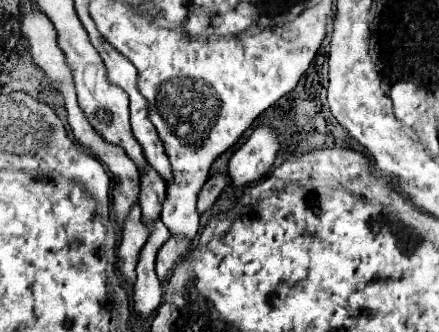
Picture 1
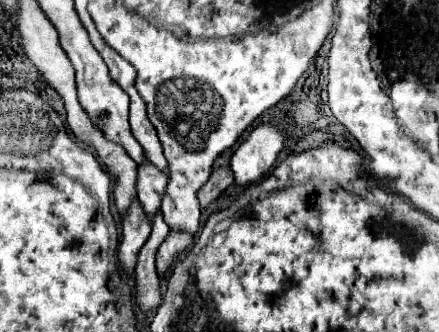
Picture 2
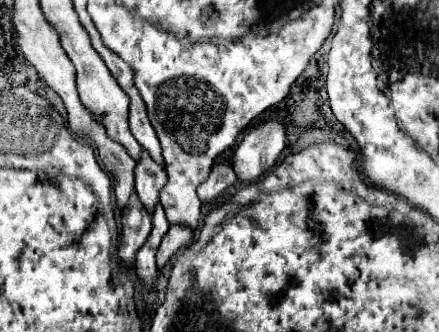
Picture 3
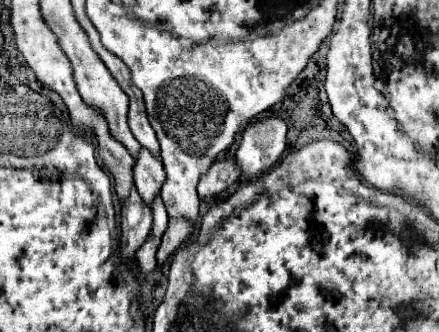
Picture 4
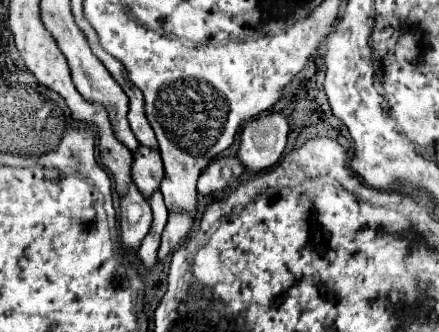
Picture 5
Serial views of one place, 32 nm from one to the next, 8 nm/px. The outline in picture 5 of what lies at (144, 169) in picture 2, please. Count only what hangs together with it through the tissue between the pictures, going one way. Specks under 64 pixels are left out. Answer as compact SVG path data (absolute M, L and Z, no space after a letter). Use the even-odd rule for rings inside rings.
M140 146L140 150L134 152L134 162L132 162L132 180L138 186L138 190L146 198L150 198L150 194L160 186L162 176L164 170L162 170L160 152L148 146Z

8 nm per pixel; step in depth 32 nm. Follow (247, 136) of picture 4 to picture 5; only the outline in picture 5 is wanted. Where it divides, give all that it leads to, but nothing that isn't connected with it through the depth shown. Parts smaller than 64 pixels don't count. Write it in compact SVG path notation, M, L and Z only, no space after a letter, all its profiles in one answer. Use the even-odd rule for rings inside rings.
M266 114L250 120L240 136L238 158L248 172L264 172L272 168L284 148L290 132L288 118L284 114Z

